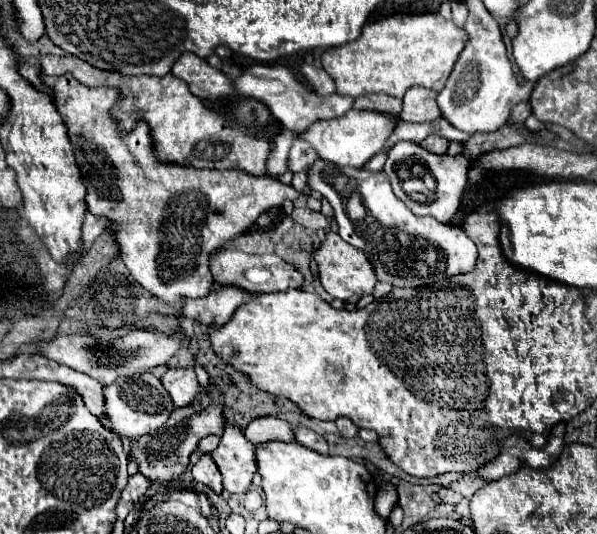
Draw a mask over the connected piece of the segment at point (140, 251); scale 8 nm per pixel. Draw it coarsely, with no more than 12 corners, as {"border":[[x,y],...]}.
{"border":[[40,73],[86,207],[166,305],[204,297],[210,257],[300,193],[154,157],[122,93]]}

